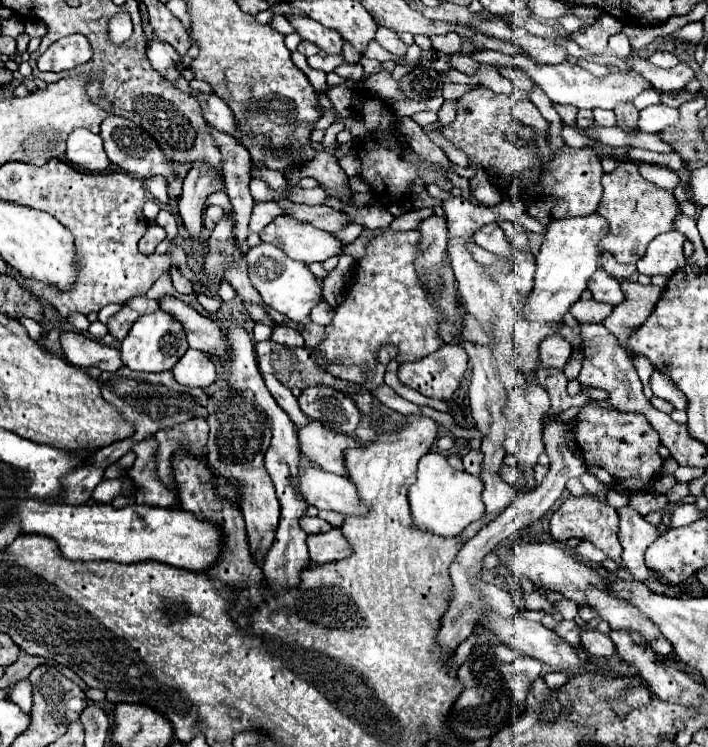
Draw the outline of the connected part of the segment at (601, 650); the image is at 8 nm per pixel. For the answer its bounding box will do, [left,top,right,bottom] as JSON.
[580,630,616,658]

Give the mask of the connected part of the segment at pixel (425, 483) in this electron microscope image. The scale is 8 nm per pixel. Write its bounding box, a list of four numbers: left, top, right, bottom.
[408,452,484,536]

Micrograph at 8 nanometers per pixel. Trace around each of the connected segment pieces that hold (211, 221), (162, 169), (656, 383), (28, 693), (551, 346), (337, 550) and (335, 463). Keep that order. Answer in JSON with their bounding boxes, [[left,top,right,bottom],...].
[[204,206,224,230],[100,116,182,200],[650,370,688,410],[10,680,32,712],[540,334,572,370],[308,528,354,564],[298,420,362,478]]

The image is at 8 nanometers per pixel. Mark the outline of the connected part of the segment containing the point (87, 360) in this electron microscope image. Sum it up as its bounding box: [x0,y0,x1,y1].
[60,332,124,372]

